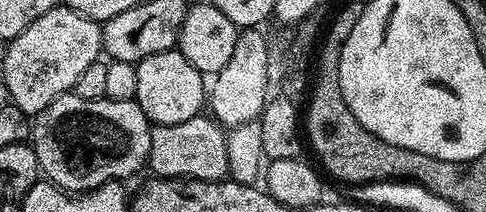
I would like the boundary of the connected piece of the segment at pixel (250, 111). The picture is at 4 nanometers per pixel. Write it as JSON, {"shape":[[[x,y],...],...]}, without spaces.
{"shape":[[[259,29],[240,30],[237,45],[229,57],[225,69],[213,76],[209,83],[209,111],[216,123],[230,129],[253,123],[263,113],[267,104],[267,78],[271,75],[271,51],[267,39]]]}

